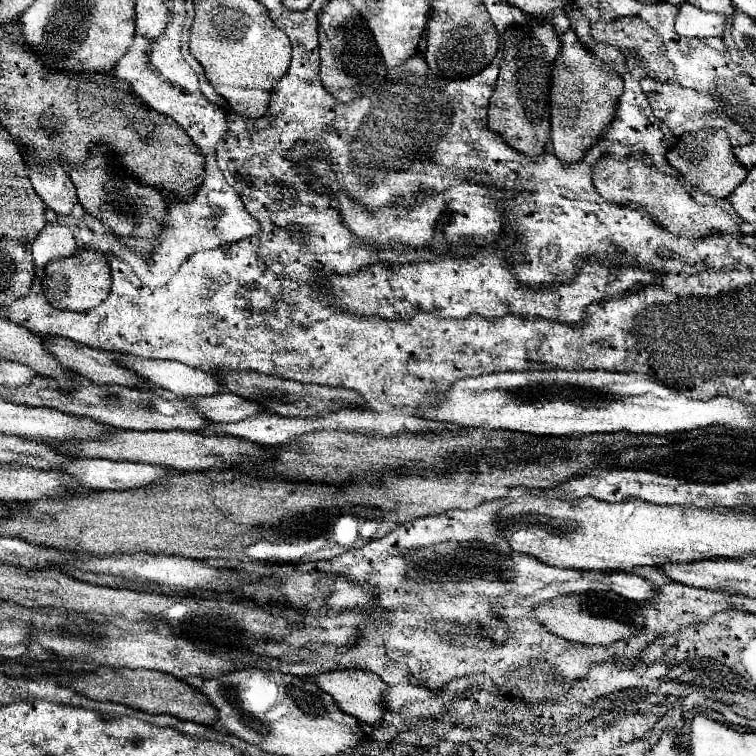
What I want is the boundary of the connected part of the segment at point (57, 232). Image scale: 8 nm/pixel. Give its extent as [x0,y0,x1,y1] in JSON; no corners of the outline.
[30,224,76,268]

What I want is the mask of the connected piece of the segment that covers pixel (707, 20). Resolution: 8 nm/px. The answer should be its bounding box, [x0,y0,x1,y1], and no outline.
[676,2,726,38]

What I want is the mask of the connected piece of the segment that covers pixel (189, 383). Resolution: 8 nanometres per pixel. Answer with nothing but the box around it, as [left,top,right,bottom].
[116,354,222,398]

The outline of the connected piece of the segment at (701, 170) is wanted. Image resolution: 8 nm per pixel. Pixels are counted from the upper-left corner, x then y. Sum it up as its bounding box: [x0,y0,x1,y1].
[666,130,748,198]

